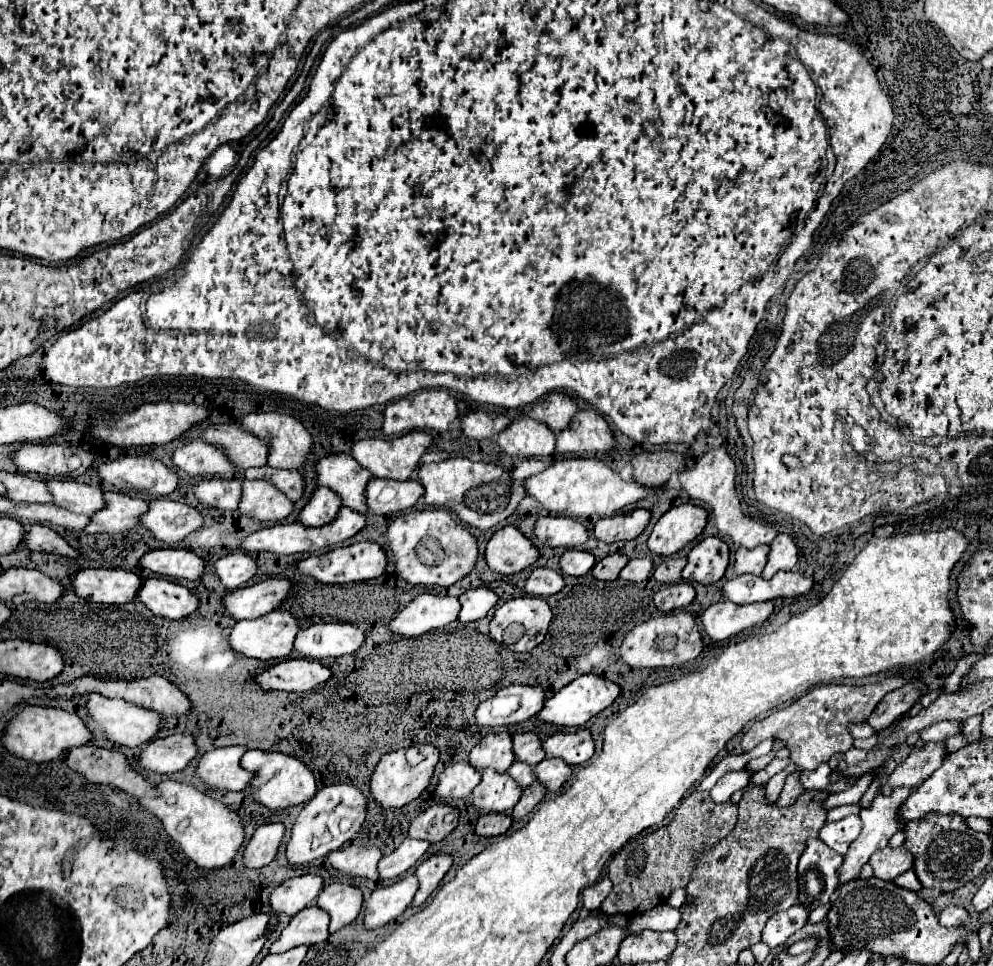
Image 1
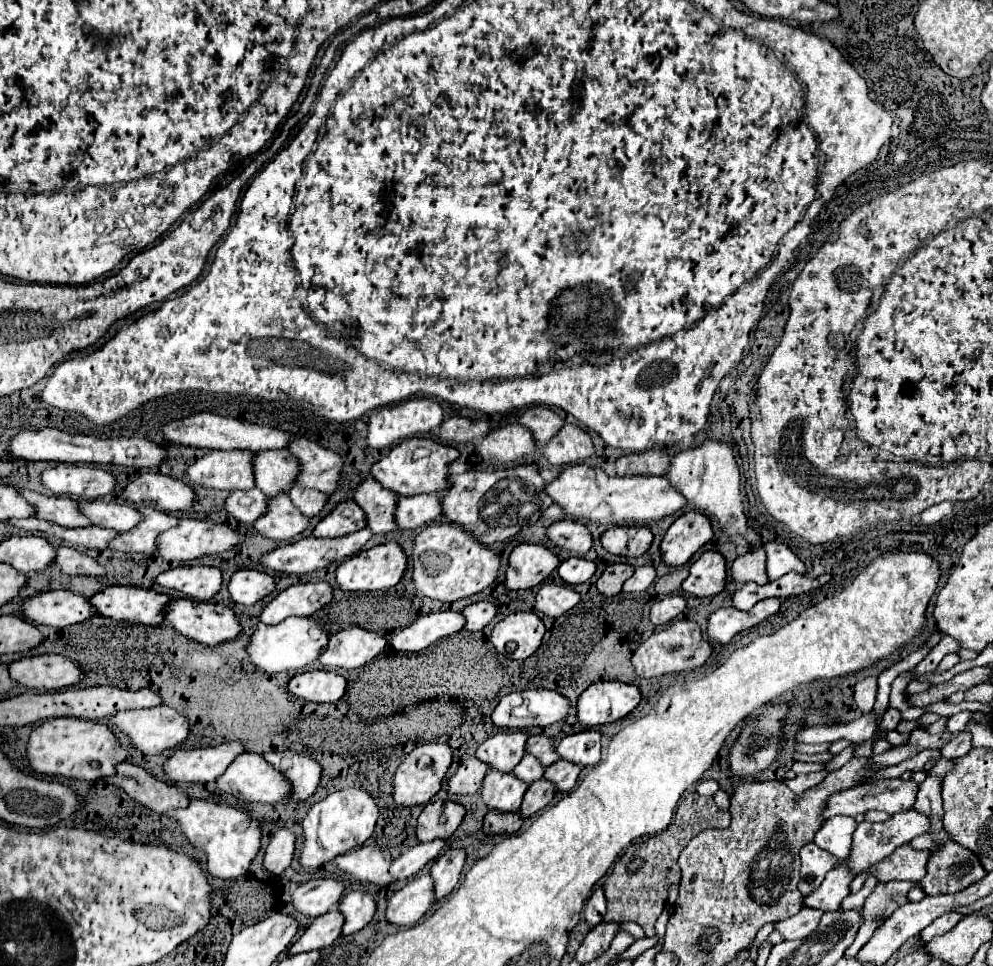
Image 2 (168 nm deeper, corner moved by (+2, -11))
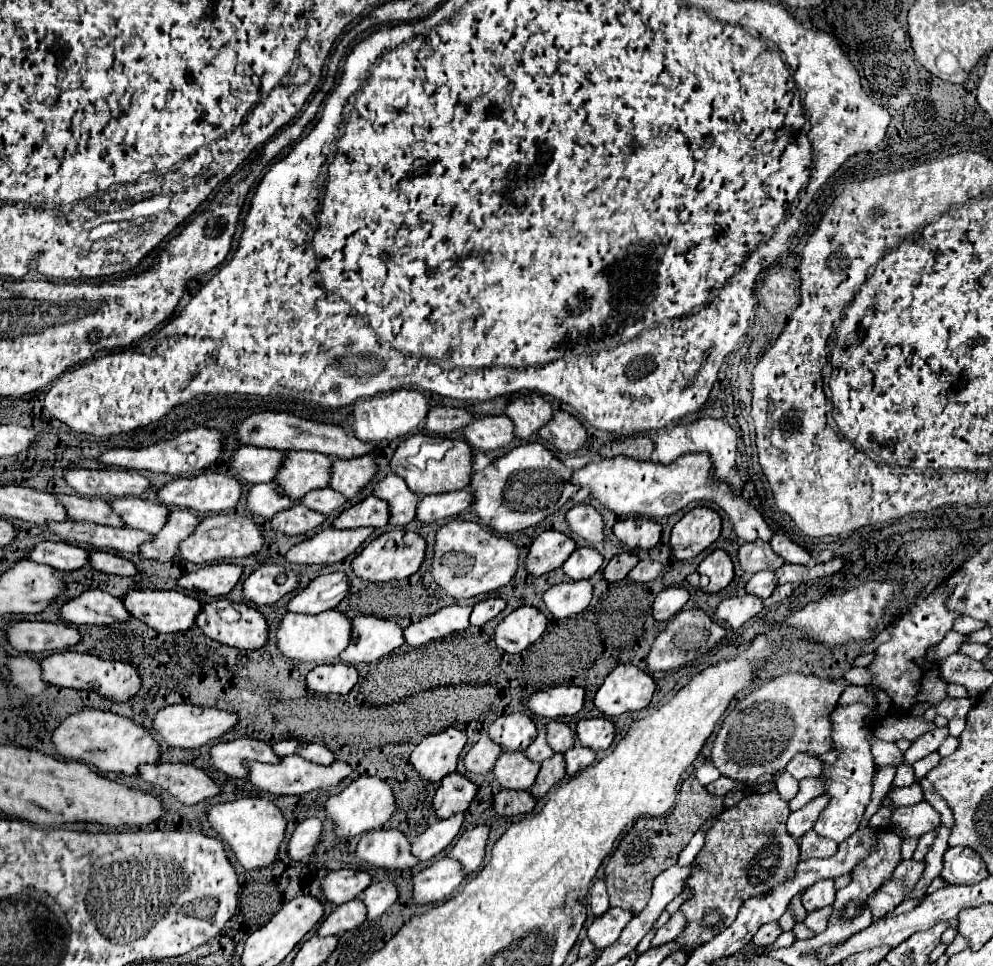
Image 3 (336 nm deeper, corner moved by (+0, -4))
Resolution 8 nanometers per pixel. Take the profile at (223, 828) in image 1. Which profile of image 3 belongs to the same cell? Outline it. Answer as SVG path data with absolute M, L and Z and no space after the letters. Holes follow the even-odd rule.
M241 798L235 802L221 802L209 808L207 818L221 838L231 846L233 854L245 870L267 868L277 862L277 852L285 838L287 820L269 798Z

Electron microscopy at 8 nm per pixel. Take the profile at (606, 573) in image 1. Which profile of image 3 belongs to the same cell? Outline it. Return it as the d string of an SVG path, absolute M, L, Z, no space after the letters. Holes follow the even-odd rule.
M631 552L617 554L617 556L613 556L611 562L607 564L603 576L605 576L607 582L619 582L619 580L623 580L623 578L637 566L637 562L639 562L639 558L637 558L635 554L631 554Z

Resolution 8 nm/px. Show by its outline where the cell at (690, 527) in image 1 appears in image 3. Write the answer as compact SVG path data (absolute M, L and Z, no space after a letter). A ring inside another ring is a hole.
M693 508L671 532L671 552L677 560L689 560L709 548L721 534L721 516L711 508Z

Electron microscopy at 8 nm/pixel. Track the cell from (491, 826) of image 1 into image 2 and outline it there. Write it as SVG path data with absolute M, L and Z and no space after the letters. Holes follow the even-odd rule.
M489 811L483 821L483 833L485 835L503 835L503 833L515 833L521 827L521 815L519 813L501 813L501 811Z

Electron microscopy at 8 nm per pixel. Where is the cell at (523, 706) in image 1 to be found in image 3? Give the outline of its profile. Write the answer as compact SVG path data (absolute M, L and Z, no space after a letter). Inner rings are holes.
M557 686L551 690L541 690L525 700L533 714L545 718L573 716L583 708L585 690L581 686Z

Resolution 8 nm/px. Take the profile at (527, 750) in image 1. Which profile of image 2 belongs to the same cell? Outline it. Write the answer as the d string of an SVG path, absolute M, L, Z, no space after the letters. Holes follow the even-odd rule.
M531 735L527 739L525 751L531 753L533 757L537 757L543 767L549 767L551 763L555 763L555 759L559 759L559 755L555 753L553 743L545 735Z

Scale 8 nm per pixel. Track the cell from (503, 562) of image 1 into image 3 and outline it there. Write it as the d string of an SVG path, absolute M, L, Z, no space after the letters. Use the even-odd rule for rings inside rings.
M557 530L541 532L531 544L527 556L527 572L533 576L543 576L551 570L557 570L573 554L575 548L577 548L575 540L563 532Z

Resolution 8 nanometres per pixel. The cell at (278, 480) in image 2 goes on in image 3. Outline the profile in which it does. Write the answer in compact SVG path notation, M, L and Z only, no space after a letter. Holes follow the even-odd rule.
M287 452L275 480L291 498L303 498L311 490L329 486L331 462L329 456L317 452Z

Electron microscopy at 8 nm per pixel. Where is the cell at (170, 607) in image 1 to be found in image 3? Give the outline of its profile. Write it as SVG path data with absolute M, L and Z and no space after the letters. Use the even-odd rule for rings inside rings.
M225 598L205 604L201 614L197 616L197 626L209 636L211 640L217 640L225 646L241 648L241 650L259 650L267 644L269 624L263 618L263 614L247 604L235 604ZM235 608L241 612L241 618L237 622L229 622L221 616L221 610Z

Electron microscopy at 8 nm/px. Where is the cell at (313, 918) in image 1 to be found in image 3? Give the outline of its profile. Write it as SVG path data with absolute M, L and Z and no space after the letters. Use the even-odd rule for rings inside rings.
M351 900L337 906L329 918L319 926L319 936L337 936L341 932L353 930L365 922L365 904L361 900Z

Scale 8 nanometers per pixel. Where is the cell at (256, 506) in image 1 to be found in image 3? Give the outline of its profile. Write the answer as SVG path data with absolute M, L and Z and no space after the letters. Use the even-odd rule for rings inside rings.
M299 504L291 510L283 510L279 514L273 516L271 526L279 532L285 532L289 536L297 536L297 534L307 534L311 530L315 530L317 526L321 526L327 520L325 514L321 512L313 512L307 506Z

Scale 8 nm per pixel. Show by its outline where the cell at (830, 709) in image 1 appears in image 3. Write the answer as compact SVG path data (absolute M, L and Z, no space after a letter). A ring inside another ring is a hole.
M789 772L779 774L779 778L777 778L777 792L779 792L781 798L785 798L785 800L795 798L795 794L799 792L799 780L795 780Z

